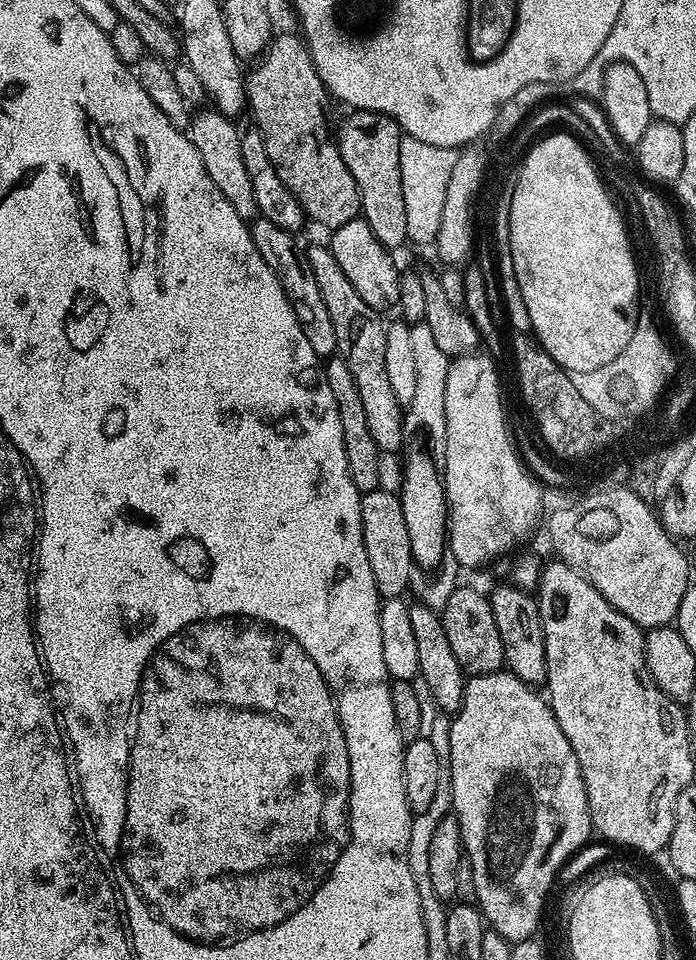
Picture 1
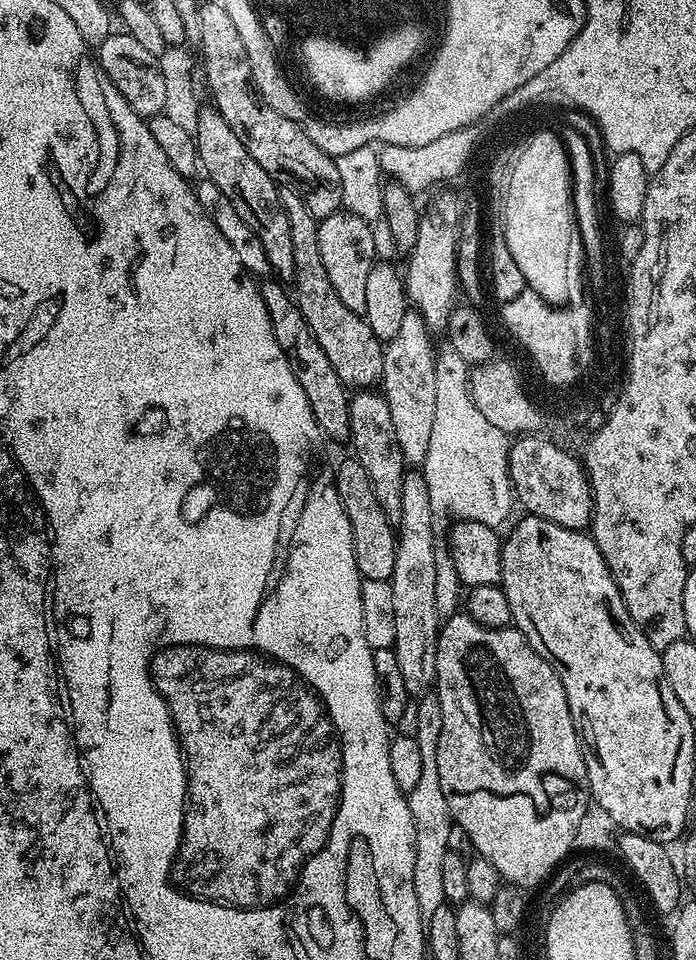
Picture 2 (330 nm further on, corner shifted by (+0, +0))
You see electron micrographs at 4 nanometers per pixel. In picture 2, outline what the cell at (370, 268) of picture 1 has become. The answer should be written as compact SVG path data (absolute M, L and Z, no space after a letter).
M343 210L319 221L316 230L322 266L326 266L326 274L334 286L334 294L342 298L347 308L361 314L366 310L366 281L372 265L378 260L372 230L373 225L369 221L358 218L358 214Z

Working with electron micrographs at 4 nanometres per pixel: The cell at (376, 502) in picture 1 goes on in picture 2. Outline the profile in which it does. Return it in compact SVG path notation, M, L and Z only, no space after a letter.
M354 458L344 460L335 465L334 479L338 498L346 510L346 518L350 518L350 530L354 542L354 558L365 580L391 580L396 561L397 529L388 521L386 514L382 514L382 506L378 506L378 498L374 498L374 489L370 486L370 478L362 462Z

